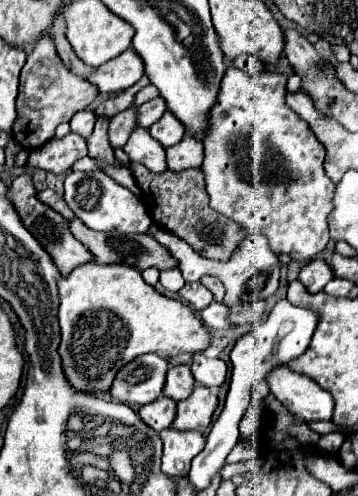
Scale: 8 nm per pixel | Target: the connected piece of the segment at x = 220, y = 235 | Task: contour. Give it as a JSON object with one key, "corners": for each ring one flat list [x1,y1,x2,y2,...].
{"corners":[[129,162,127,168,133,172,133,178,141,188,141,200,149,210,151,218,161,228,185,240,201,256,227,262,231,254,237,250,237,246,245,240,245,230,237,222,225,218,223,214,219,214,209,206,209,194,205,190,205,174,201,168,189,168,181,172,165,170,161,174,155,174,147,170,143,164,135,162]]}

